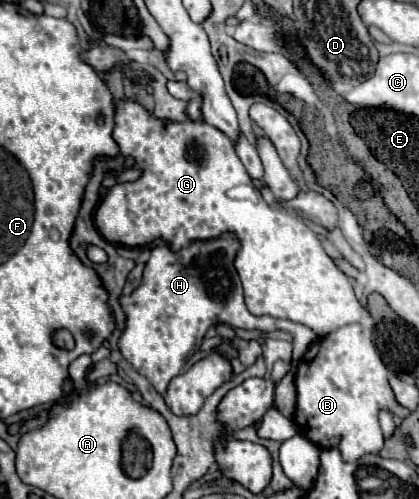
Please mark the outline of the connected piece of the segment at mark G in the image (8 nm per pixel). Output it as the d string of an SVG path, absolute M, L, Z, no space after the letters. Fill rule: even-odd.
M121 101L115 109L113 139L119 143L121 155L131 155L137 161L143 175L133 183L115 185L99 203L95 211L95 225L109 243L143 247L161 237L171 243L173 251L177 251L187 247L193 239L211 239L221 235L221 231L233 231L241 239L241 255L237 255L235 267L243 281L247 309L253 315L291 319L307 325L319 337L325 337L339 327L359 323L361 317L369 315L369 311L355 297L351 281L327 255L313 229L291 213L267 207L259 190L248 184L251 177L237 159L233 143L225 133L207 123L163 123L149 115L139 103ZM189 147L201 147L203 157L189 159Z

